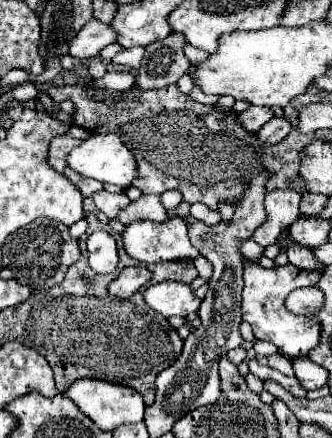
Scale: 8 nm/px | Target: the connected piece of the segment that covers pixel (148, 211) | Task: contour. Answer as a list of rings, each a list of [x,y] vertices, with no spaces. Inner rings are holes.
[[[143,194],[135,202],[131,202],[127,208],[119,212],[119,222],[129,226],[135,220],[151,220],[151,222],[165,222],[167,212],[159,200],[157,194]]]

